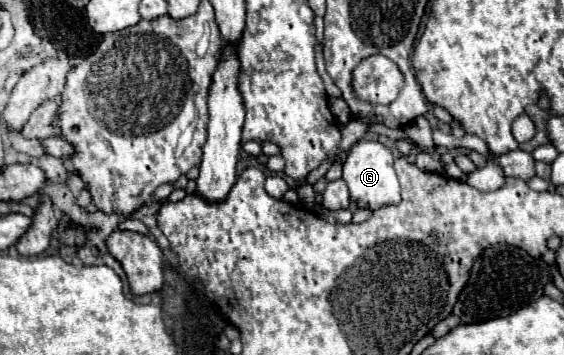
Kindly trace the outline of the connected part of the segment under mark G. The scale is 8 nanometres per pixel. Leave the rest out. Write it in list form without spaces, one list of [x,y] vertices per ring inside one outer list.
[[[360,140],[356,142],[344,160],[344,182],[350,188],[352,202],[356,202],[360,208],[376,210],[384,204],[398,204],[400,202],[400,184],[394,172],[394,156],[390,148],[386,148],[382,142],[376,140]]]

